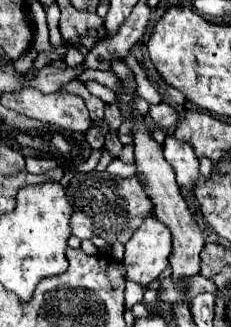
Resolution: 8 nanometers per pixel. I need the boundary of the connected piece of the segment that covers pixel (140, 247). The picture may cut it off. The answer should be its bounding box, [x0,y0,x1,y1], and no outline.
[122,217,172,285]

